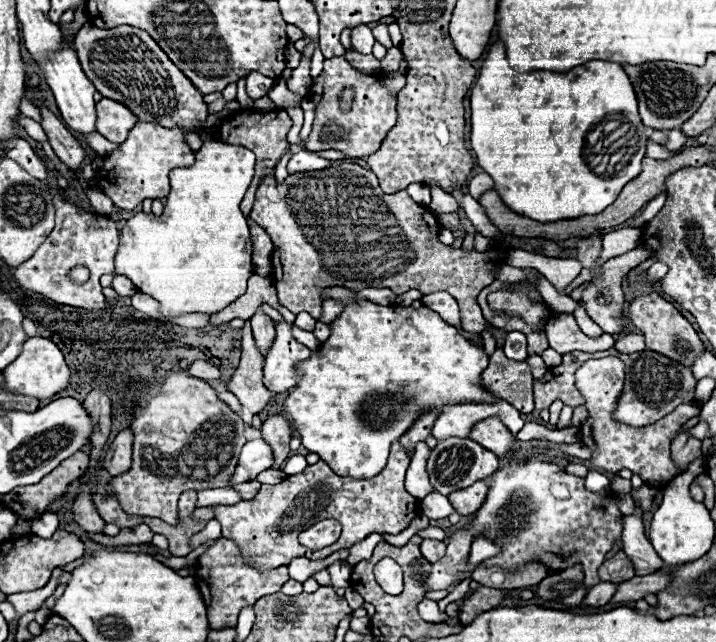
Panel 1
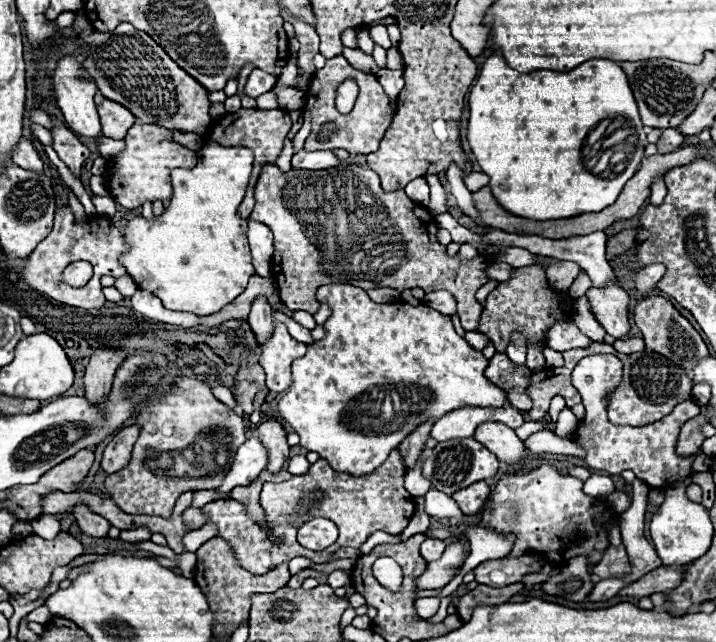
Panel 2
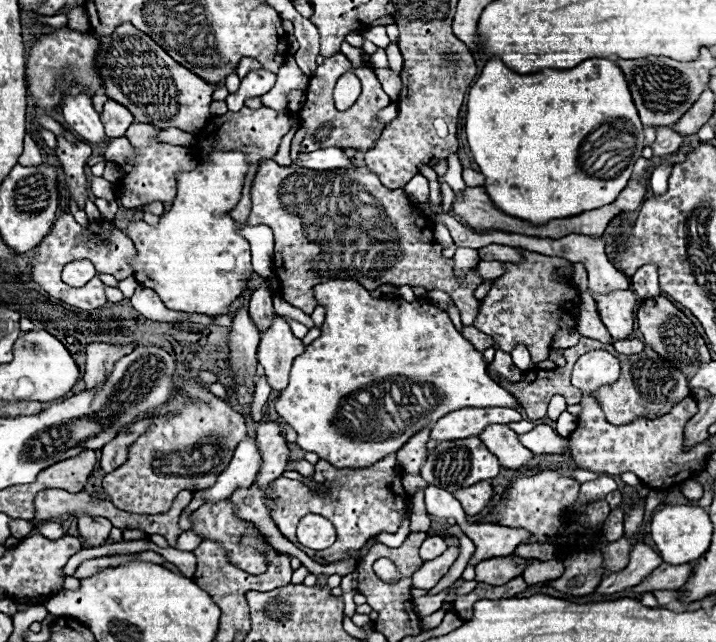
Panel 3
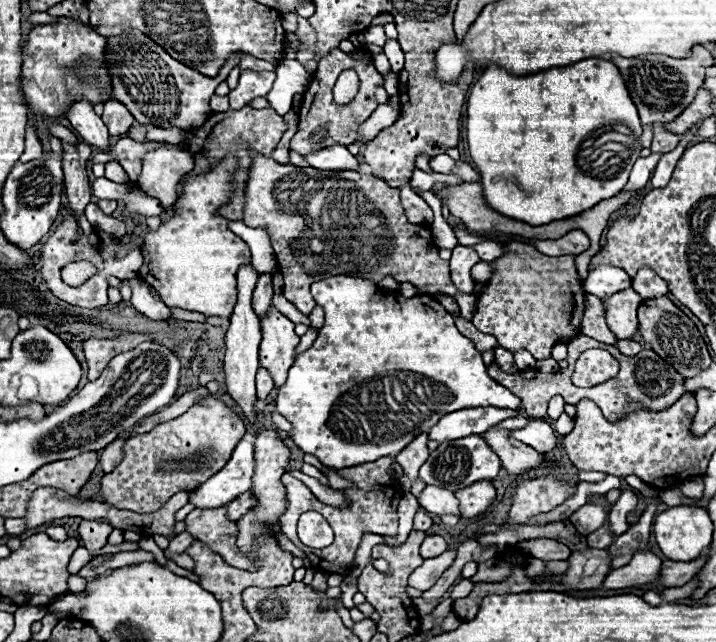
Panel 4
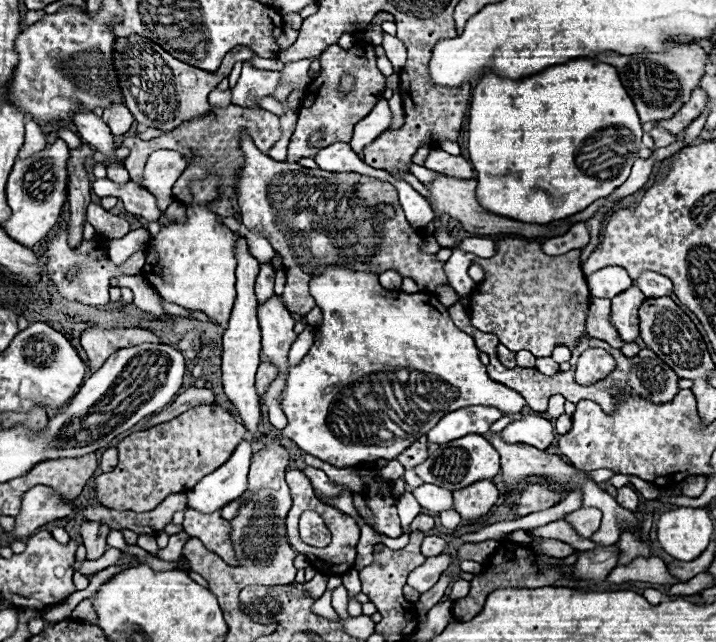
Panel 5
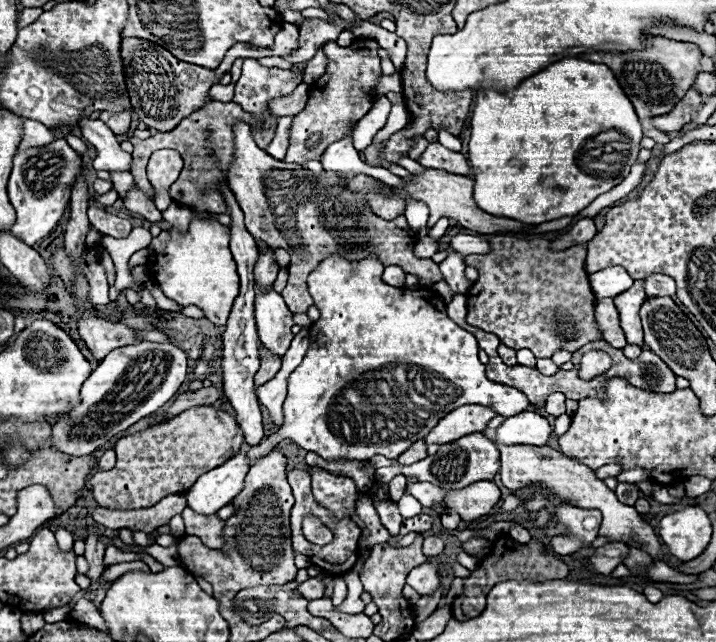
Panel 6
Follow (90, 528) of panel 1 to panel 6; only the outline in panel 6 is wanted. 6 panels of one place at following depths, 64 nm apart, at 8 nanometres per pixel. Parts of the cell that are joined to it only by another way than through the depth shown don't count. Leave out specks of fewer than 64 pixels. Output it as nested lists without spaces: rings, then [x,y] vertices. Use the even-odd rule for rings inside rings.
[[[88,530],[88,534],[86,534],[86,552],[84,552],[84,558],[86,558],[88,564],[90,564],[86,576],[90,578],[92,584],[98,582],[100,574],[104,572],[104,562],[102,562],[102,560],[104,560],[104,548],[106,548],[106,546],[98,540],[98,534],[92,532],[92,530]]]

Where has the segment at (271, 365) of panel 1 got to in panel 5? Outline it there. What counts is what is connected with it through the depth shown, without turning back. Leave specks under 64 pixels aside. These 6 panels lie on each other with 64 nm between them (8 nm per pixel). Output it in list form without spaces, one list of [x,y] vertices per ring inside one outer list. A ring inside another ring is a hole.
[[[278,296],[268,298],[258,306],[258,320],[262,332],[262,352],[268,356],[266,360],[274,362],[282,372],[286,368],[288,350],[296,340],[294,334],[294,318],[280,302]]]

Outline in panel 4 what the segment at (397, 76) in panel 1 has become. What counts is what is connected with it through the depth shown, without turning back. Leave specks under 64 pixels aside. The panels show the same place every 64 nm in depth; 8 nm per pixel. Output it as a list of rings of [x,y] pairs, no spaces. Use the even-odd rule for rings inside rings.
[[[389,72],[388,74],[382,75],[384,78],[384,89],[389,96],[398,94],[398,74],[394,72]]]

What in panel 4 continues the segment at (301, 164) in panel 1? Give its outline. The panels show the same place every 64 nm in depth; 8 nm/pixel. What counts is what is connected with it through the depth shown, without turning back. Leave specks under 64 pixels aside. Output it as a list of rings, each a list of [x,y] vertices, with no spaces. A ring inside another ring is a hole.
[[[334,144],[324,150],[316,150],[306,156],[312,168],[318,170],[360,170],[360,164],[354,154],[348,152],[346,146]]]

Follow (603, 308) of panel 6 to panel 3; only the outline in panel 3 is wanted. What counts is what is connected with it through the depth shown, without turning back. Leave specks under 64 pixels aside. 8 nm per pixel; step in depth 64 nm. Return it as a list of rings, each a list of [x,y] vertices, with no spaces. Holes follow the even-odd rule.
[[[584,292],[584,294],[580,294],[580,298],[582,298],[582,306],[580,306],[580,316],[578,316],[576,330],[582,336],[588,336],[588,338],[598,340],[602,344],[612,344],[614,338],[604,328],[604,324],[600,320],[600,314],[598,314],[596,300],[592,298],[592,294],[590,292]]]

